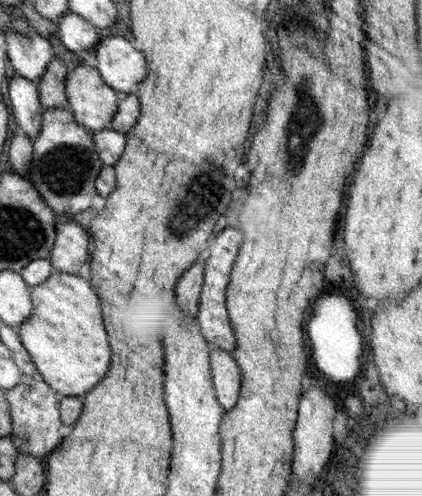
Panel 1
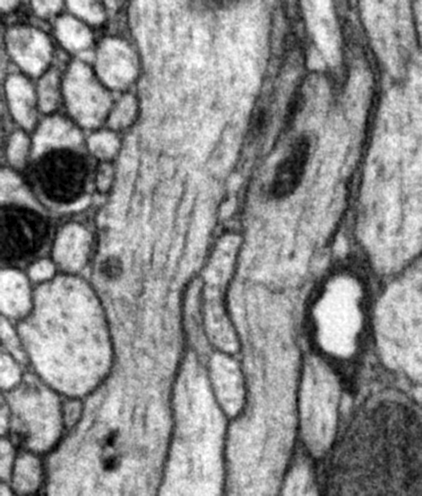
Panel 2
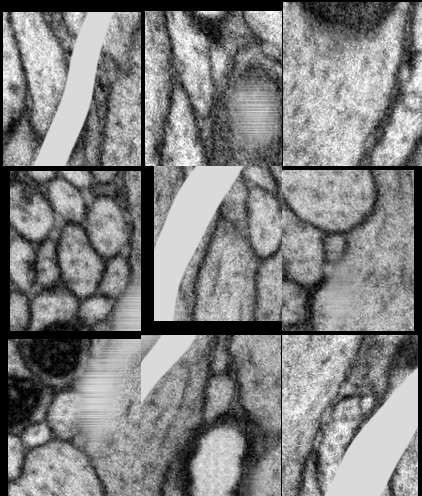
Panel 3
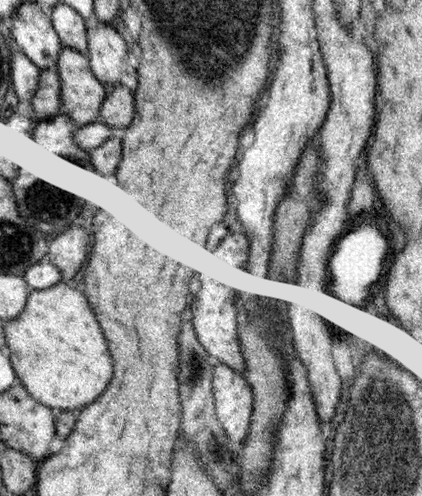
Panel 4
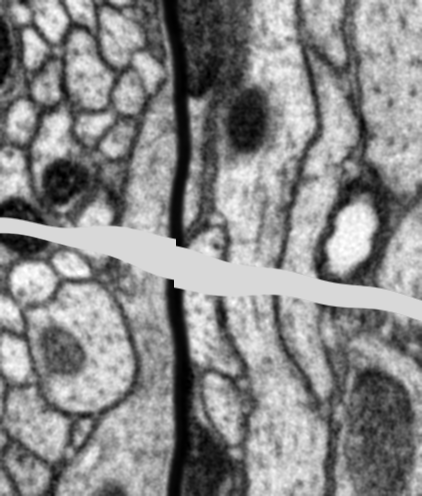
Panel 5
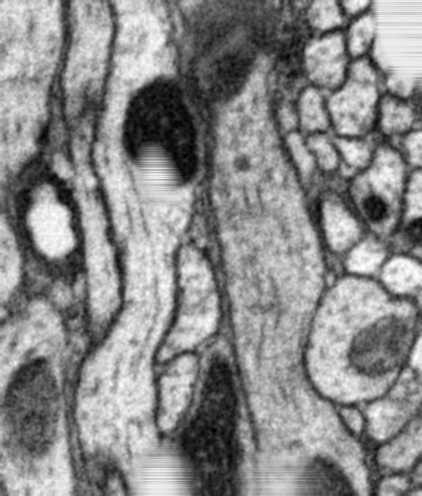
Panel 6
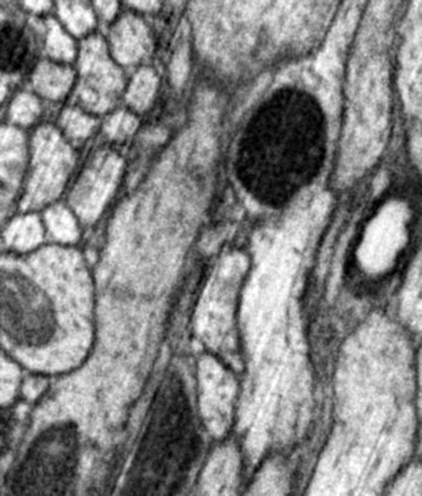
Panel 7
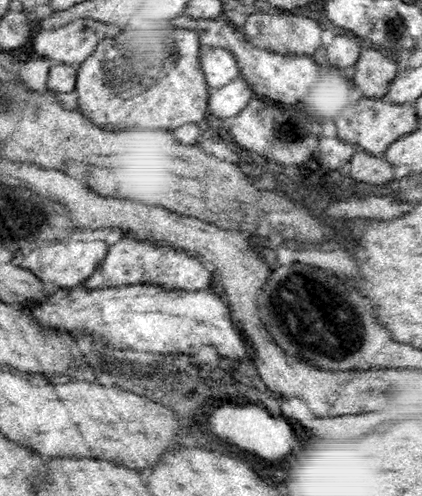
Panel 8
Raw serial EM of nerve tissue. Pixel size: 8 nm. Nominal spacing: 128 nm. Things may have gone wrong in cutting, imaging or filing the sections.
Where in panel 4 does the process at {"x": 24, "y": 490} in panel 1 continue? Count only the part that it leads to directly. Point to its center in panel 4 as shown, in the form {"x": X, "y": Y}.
{"x": 18, "y": 470}

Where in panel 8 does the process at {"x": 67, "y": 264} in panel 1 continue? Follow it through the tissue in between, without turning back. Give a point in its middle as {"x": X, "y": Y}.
{"x": 288, "y": 136}

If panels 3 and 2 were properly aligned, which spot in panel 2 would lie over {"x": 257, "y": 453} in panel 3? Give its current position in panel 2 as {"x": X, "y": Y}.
{"x": 382, "y": 277}

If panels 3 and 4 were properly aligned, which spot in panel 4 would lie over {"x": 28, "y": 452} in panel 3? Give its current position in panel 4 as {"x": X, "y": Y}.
{"x": 31, "y": 296}

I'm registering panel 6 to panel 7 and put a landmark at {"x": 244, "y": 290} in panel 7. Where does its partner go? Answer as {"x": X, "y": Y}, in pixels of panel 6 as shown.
{"x": 169, "y": 282}

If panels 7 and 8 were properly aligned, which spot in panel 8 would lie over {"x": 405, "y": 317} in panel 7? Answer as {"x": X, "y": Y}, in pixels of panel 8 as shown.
{"x": 151, "y": 445}

